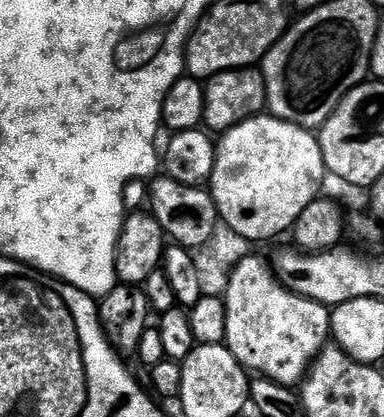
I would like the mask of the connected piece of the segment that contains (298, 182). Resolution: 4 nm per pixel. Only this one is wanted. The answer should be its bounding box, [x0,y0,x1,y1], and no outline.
[209,114,328,242]

